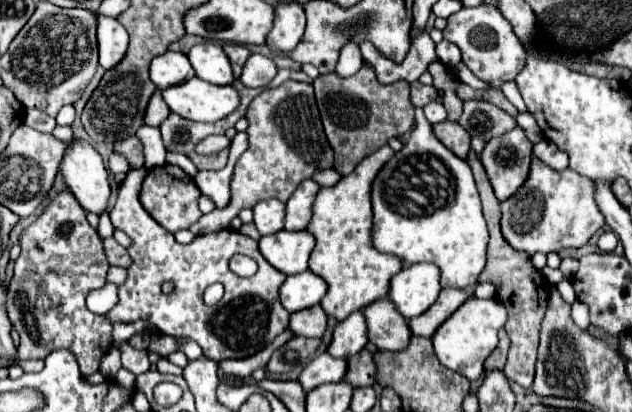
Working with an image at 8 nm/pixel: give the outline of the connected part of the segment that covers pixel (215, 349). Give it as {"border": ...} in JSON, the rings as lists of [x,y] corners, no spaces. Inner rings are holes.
{"border":[[[140,168],[126,174],[126,180],[120,184],[118,202],[110,212],[112,224],[124,230],[132,240],[128,246],[132,266],[128,268],[126,282],[118,286],[118,304],[106,314],[108,320],[112,324],[146,320],[160,334],[176,332],[176,336],[192,338],[200,344],[204,356],[214,362],[226,358],[246,358],[260,352],[288,326],[290,314],[284,310],[278,298],[278,288],[286,276],[262,258],[256,240],[236,230],[200,234],[190,244],[178,244],[176,238],[172,238],[172,234],[162,228],[138,200],[146,172],[146,168]],[[234,254],[246,254],[260,262],[258,272],[250,278],[240,278],[230,272],[228,260]],[[164,282],[174,284],[170,294],[162,292]],[[214,282],[224,286],[224,296],[218,304],[206,306],[202,296],[204,290]]]}

